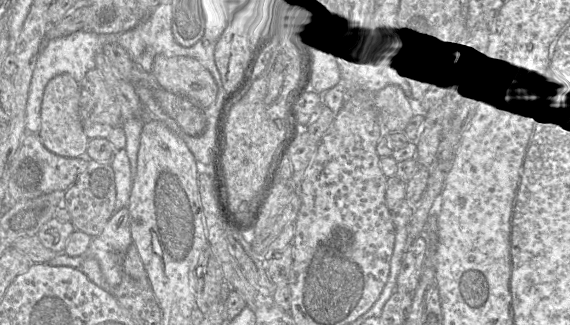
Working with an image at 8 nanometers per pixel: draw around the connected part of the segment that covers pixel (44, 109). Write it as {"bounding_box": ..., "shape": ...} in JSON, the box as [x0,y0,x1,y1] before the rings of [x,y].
{"bounding_box":[37,74,89,158],"shape":[[[58,74],[45,86],[41,105],[41,127],[37,134],[43,145],[56,155],[67,158],[86,156],[89,138],[83,130],[80,117],[80,83],[70,74]]]}

